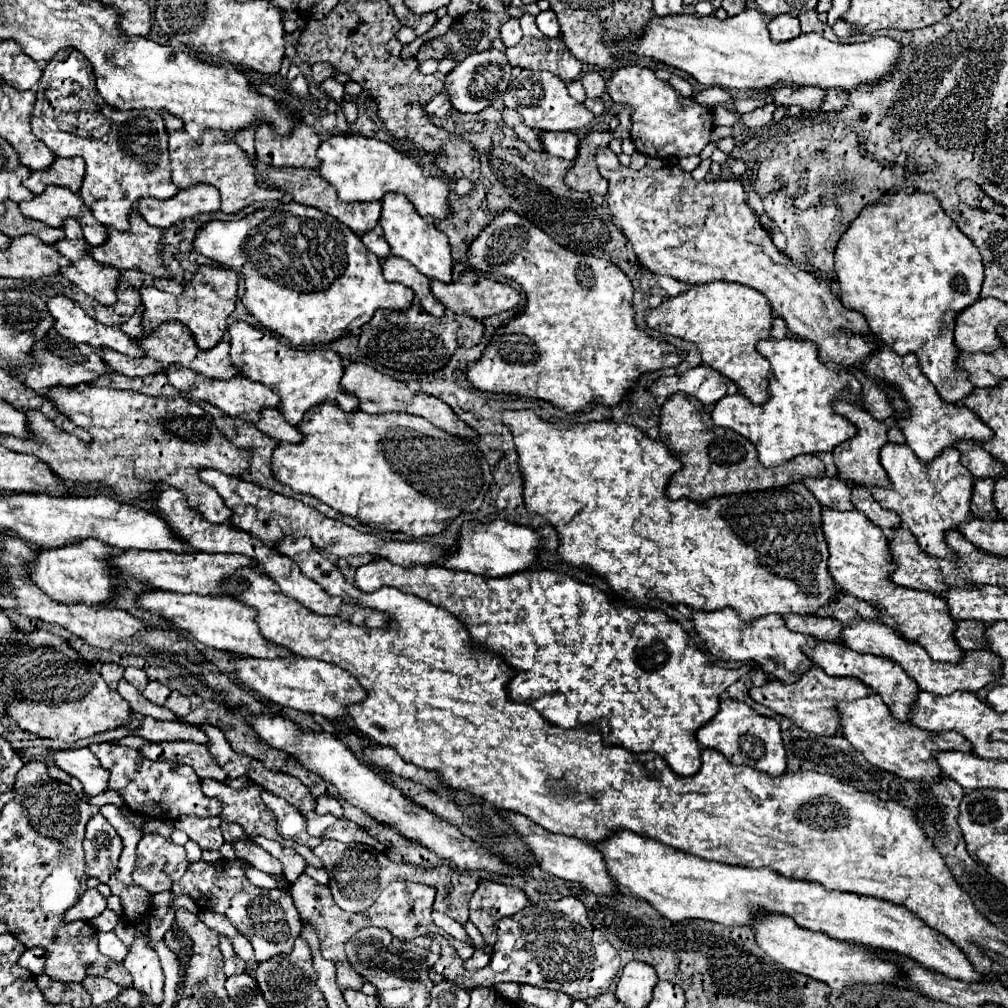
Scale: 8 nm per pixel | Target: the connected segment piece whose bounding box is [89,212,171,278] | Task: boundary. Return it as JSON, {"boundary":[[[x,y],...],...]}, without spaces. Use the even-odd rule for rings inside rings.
{"boundary":[[[139,212],[131,214],[131,232],[115,232],[113,228],[109,228],[109,238],[105,244],[91,248],[91,256],[97,262],[107,262],[119,270],[141,270],[159,278],[171,278],[171,270],[165,268],[163,258],[161,258],[161,250],[163,250],[163,236],[159,232],[159,228],[151,228],[143,216]]]}

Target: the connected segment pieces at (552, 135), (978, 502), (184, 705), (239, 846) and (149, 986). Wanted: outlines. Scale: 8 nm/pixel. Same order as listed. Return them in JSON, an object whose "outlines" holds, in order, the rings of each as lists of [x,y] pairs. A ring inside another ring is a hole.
{"outlines":[[[[543,132],[543,146],[549,154],[563,160],[575,160],[579,138],[573,132]]],[[[975,480],[971,510],[981,520],[999,520],[999,512],[993,504],[993,480]]],[[[173,690],[165,702],[165,706],[175,714],[175,716],[187,716],[189,714],[189,698],[183,696],[179,690]]],[[[235,840],[231,842],[235,856],[245,860],[247,864],[251,864],[257,870],[263,870],[267,874],[283,874],[281,862],[277,858],[273,858],[271,854],[267,854],[263,848],[259,848],[253,842],[245,842],[245,840]]],[[[139,936],[139,938],[135,938],[131,952],[123,960],[123,964],[133,976],[135,990],[143,992],[143,996],[147,998],[149,1004],[159,1006],[165,996],[163,994],[163,980],[165,978],[163,978],[161,962],[159,962],[159,956],[155,954],[155,950],[149,948],[145,944],[145,940]]]]}

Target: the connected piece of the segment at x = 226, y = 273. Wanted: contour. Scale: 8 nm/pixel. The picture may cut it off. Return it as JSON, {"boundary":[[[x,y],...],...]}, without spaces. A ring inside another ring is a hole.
{"boundary":[[[203,266],[191,278],[191,284],[185,284],[185,292],[181,296],[171,296],[157,288],[141,288],[141,298],[145,308],[143,310],[145,334],[151,334],[163,322],[175,320],[185,324],[191,330],[193,340],[201,350],[213,348],[227,332],[227,318],[235,310],[235,302],[237,302],[237,282],[239,282],[239,276],[233,270]]]}

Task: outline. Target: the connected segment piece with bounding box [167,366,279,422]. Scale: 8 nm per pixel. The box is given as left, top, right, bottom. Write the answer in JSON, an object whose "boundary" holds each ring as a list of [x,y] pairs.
{"boundary":[[[171,366],[167,370],[167,378],[169,378],[169,384],[175,386],[183,396],[205,400],[205,402],[221,408],[225,414],[229,414],[233,418],[241,418],[245,422],[257,422],[261,418],[263,408],[277,408],[279,406],[277,394],[273,394],[263,384],[255,384],[253,380],[247,380],[245,376],[235,376],[235,380],[211,380],[211,378],[205,378],[193,370],[189,370],[189,368]]]}

